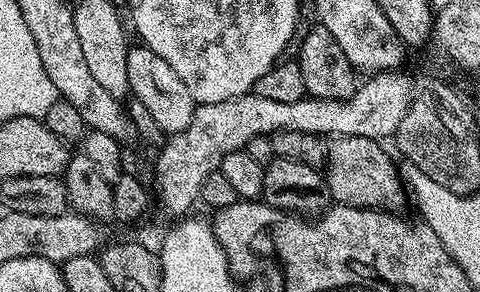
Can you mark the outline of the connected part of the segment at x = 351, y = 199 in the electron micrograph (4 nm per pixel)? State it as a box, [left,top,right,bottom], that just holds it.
[324,137,408,210]

